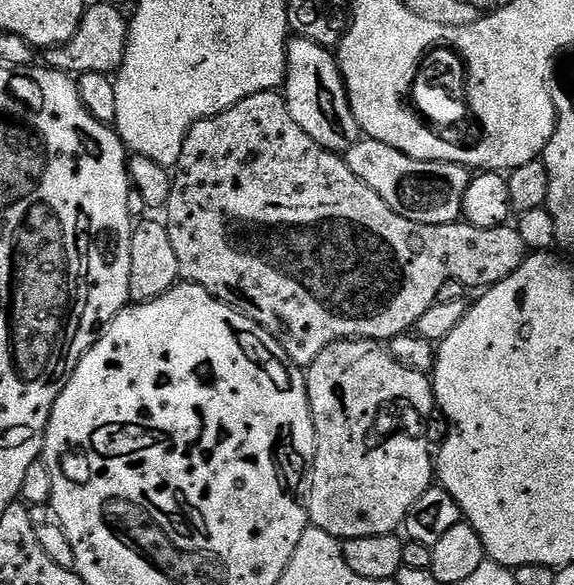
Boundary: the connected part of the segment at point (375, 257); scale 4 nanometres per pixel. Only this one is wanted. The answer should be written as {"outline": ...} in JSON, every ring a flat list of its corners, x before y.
{"outline":[[277,91,255,93,223,113,195,123,183,141,183,153,179,153,179,161,172,172,172,177,173,188,169,206,163,211,163,222,165,228,169,230,171,245,175,248,181,279,187,283,197,283,203,289,207,289,207,293,242,311,260,327,270,331,279,341,279,345,283,345,287,357,291,357,291,361,302,369,310,367,315,357,323,353,323,349,327,349,333,343,340,343,342,339,388,341,399,333,414,330,419,317,423,317,423,313,427,313,427,309,431,309,431,305,437,302,439,289,443,289,447,281,454,279,464,283,469,289,473,287,488,289,494,283,503,281,508,275,515,273,515,269,519,269,519,265,527,258,525,242,516,226,479,229,464,221,447,225,423,225,407,221,407,217,395,213,395,209,391,209,391,205,387,205,387,201,383,201,379,193,372,191,366,183,359,181,359,177,355,177,355,173,351,173,351,169,338,152,320,147,310,135,303,133,295,117,291,117,284,94]]}

